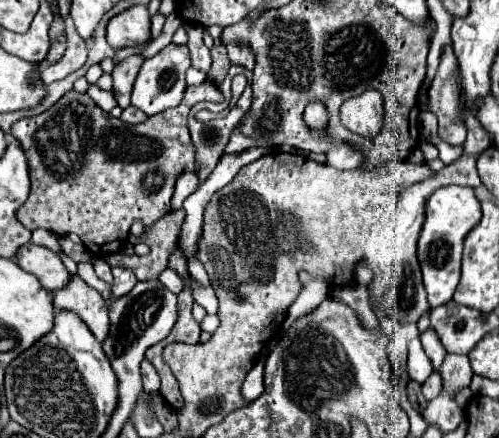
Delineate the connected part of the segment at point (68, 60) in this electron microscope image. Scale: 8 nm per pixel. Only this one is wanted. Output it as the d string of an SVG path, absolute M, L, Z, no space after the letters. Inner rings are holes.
M71 17L65 19L65 35L67 35L67 49L63 53L63 57L57 63L51 63L47 69L43 69L41 73L41 81L45 81L45 85L59 81L63 77L67 77L69 73L73 73L75 69L79 69L85 59L87 59L87 45L81 39L81 35L77 33Z

